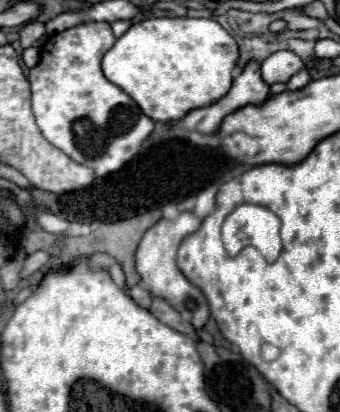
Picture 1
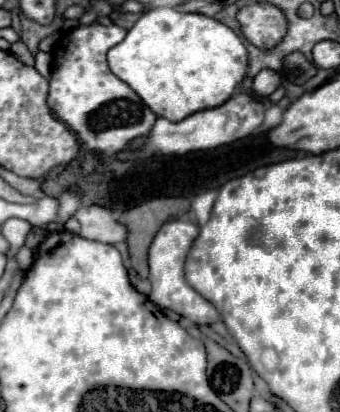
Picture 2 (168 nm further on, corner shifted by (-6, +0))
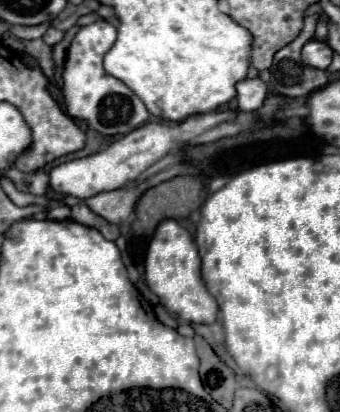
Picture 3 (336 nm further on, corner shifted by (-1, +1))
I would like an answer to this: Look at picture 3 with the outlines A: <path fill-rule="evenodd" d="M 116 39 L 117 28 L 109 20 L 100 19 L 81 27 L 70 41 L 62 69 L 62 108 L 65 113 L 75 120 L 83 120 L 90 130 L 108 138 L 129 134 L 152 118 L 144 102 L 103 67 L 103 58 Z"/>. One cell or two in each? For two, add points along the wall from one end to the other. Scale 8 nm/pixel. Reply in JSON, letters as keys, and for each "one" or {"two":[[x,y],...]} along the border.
{"A":"one"}

